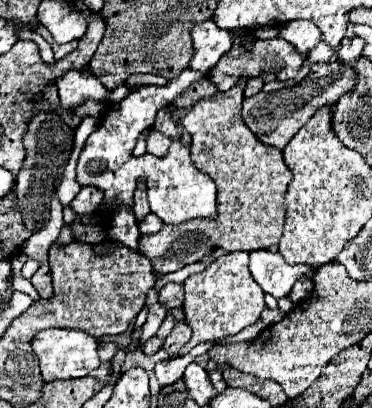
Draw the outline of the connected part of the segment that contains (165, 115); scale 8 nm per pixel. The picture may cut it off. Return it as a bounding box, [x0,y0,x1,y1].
[154,106,180,140]

